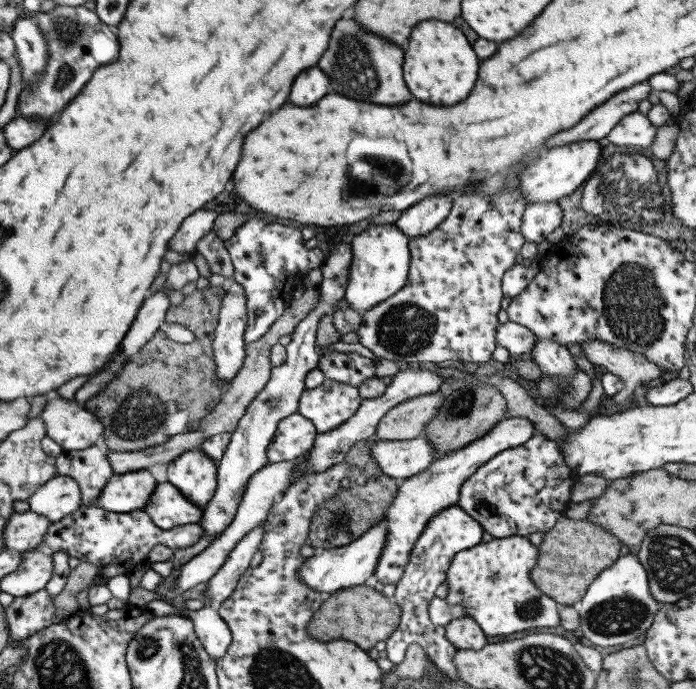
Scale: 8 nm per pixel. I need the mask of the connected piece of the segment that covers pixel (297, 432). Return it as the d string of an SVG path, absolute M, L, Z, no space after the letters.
M296 412L278 423L267 448L269 463L294 460L307 454L318 435L311 420Z

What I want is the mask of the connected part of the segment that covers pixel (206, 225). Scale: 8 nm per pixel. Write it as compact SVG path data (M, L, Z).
M200 209L187 216L176 234L168 241L168 248L174 252L191 254L195 251L198 241L210 233L217 213L214 210Z

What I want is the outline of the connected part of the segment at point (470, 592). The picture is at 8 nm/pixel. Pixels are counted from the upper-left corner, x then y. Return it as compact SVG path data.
M518 535L506 539L493 539L485 544L458 552L454 556L448 570L446 601L450 605L466 605L466 616L472 617L486 636L506 636L530 628L560 625L559 608L554 599L546 598L545 594L532 582L530 572L538 562L538 547L531 544L528 537Z

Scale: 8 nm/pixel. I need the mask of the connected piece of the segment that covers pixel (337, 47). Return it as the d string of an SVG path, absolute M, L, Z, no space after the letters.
M338 20L330 46L318 66L326 72L326 76L330 76L330 88L336 94L372 104L406 104L412 100L412 94L402 80L402 62L404 52L396 44L364 32L354 20Z

